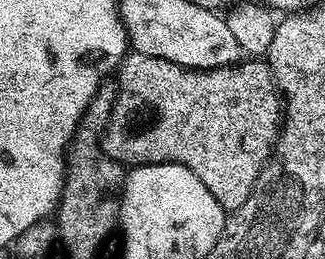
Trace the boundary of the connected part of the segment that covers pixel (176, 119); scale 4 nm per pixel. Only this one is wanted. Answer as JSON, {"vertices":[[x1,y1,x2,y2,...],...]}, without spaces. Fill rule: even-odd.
{"vertices":[[128,53,117,67,119,74,119,107,111,114,111,131,101,139,103,151,124,167,149,164,181,164,213,192,217,204,230,212,241,208,253,192,253,184,263,163,271,157,276,137,281,129,285,106,271,67,263,60,240,61,234,66,212,70,190,70,164,58,148,54],[263,118,263,142,267,146,247,146,255,125]]}

